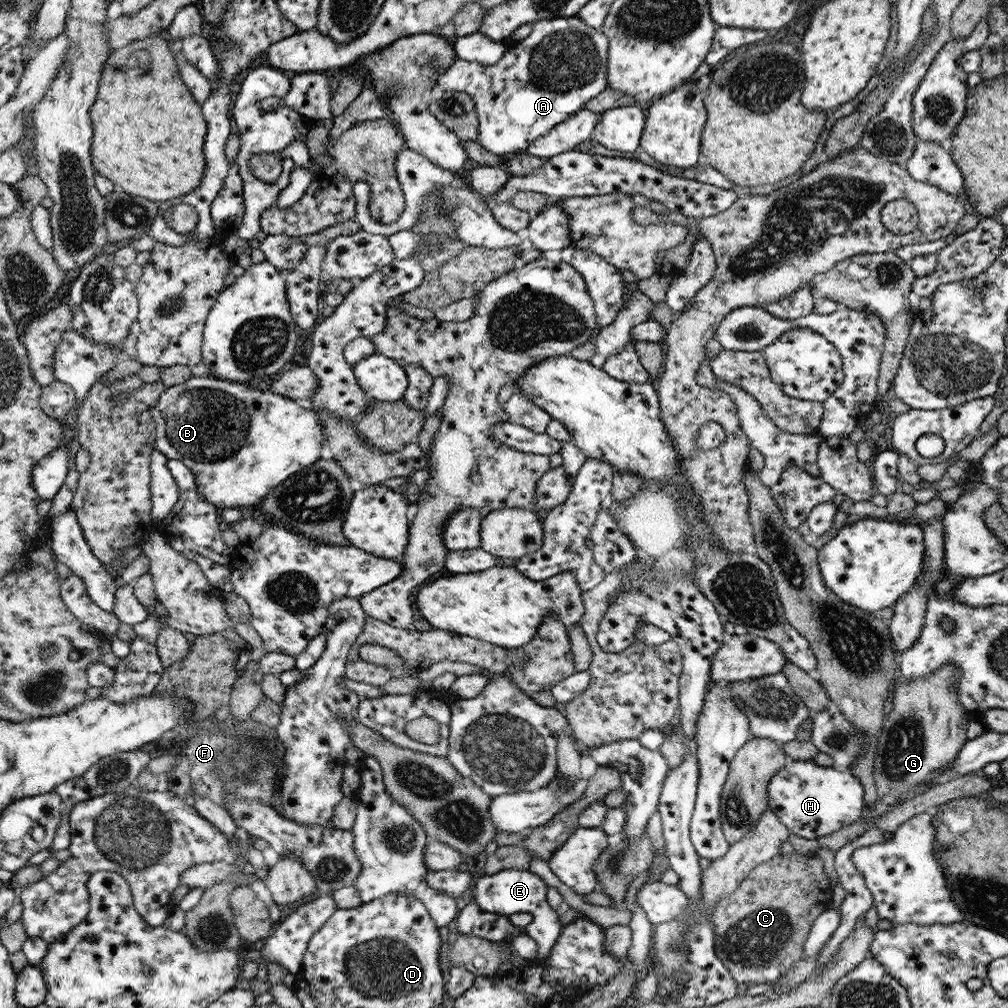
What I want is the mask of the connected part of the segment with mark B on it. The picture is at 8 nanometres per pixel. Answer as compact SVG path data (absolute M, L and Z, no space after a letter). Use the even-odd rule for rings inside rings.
M213 376L193 377L183 384L168 387L150 408L156 424L156 450L164 453L169 460L183 462L196 477L198 493L216 508L238 509L257 504L296 471L321 459L324 435L320 415L314 409L308 409L308 404L304 405L292 397L250 390L250 386L247 388Z

